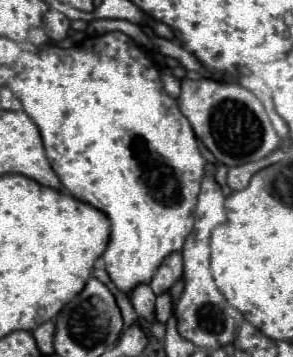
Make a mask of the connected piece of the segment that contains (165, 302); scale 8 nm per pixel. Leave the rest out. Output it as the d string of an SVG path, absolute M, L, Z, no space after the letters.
M161 294L157 296L157 320L159 322L167 322L171 316L171 296L169 294Z

